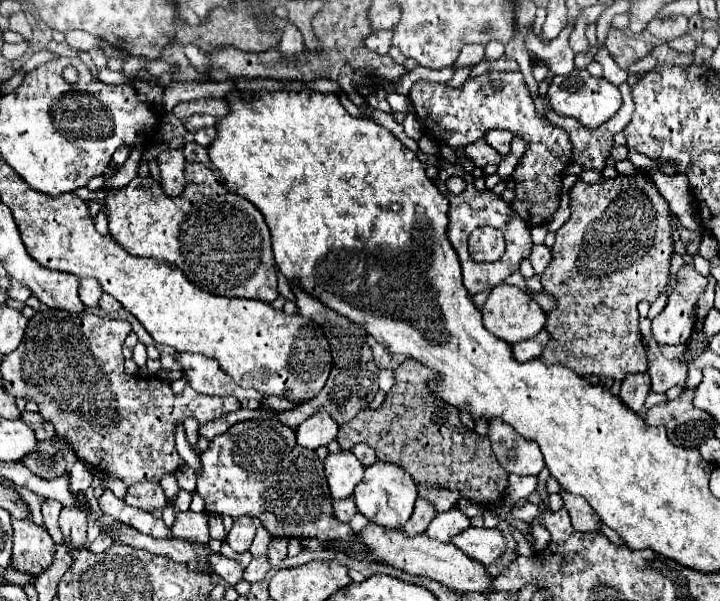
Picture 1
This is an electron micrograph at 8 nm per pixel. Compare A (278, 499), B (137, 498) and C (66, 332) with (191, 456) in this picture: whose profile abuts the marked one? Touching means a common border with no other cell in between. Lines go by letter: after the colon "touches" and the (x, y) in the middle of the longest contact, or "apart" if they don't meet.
A: touches (201, 465)
B: apart
C: touches (175, 442)

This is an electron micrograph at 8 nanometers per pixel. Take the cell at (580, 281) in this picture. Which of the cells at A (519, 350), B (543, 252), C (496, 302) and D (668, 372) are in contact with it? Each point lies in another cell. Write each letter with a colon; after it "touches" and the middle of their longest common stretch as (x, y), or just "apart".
A: touches (548, 343)
B: touches (550, 262)
C: touches (546, 321)
D: touches (645, 353)

